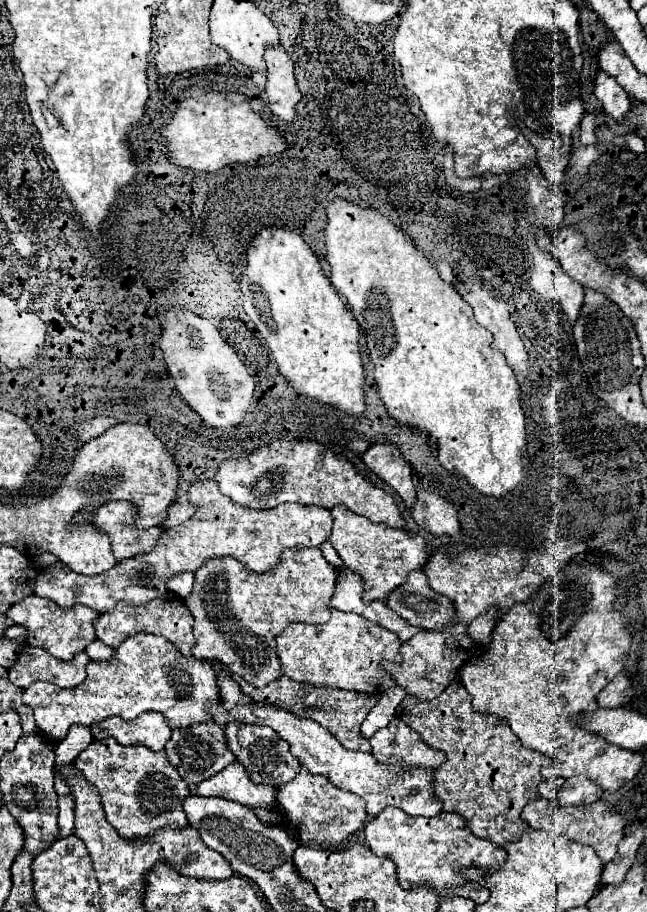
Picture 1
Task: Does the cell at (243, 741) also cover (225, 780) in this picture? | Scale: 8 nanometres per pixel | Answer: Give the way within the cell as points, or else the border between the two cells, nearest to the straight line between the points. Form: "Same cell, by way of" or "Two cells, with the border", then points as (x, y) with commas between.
Two cells, with the border (235, 762), (245, 767), (250, 776), (250, 781), (254, 785), (270, 786), (277, 790)

